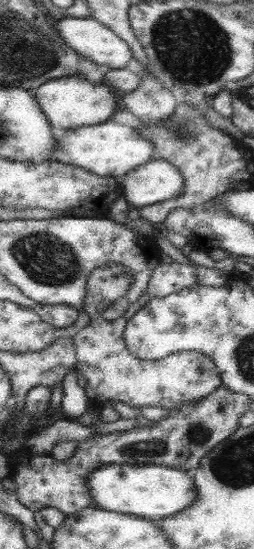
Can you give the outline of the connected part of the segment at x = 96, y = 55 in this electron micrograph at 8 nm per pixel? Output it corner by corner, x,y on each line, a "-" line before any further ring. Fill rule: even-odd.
67,16
67,18
61,18
61,20
51,20
51,22
55,22
55,24
51,24
53,32
57,32
57,36
65,42
65,46
69,50
73,50
75,56
79,56
79,58
83,58
91,64
97,64
101,68
127,72
127,64
133,58
131,50
113,30
105,28
103,24
99,24
93,18
69,18

